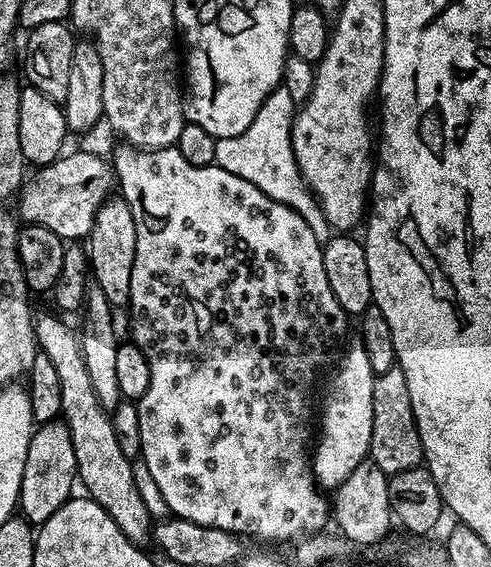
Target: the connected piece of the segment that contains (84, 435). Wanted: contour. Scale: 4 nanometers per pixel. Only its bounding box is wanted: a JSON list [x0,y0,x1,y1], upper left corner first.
[35,313,151,547]

